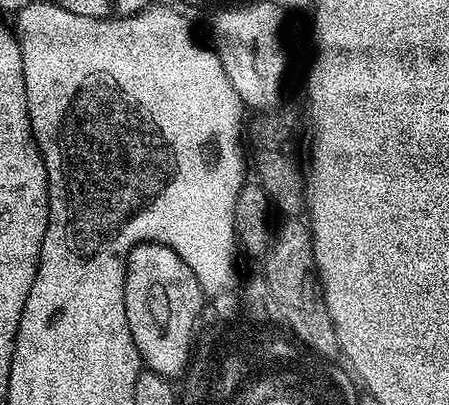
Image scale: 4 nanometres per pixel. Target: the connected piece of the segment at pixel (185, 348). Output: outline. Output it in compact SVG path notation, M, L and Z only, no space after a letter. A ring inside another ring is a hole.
M145 241L143 245L136 245L128 253L128 260L126 262L126 272L124 274L124 302L126 303L126 323L130 323L130 335L134 335L134 343L136 350L140 352L140 360L151 372L162 375L169 379L176 379L185 372L189 367L190 358L194 350L194 334L198 329L198 322L196 323L196 316L201 316L202 310L206 305L205 290L200 288L198 279L194 275L194 271L190 271L190 267L185 263L184 258L177 255L174 250L165 245L159 245L157 241Z

